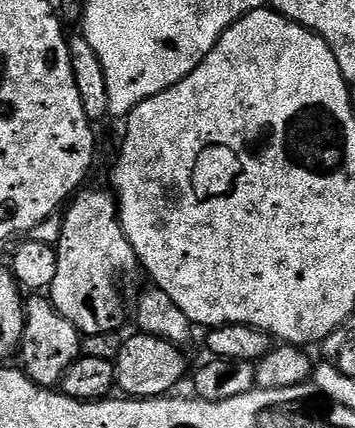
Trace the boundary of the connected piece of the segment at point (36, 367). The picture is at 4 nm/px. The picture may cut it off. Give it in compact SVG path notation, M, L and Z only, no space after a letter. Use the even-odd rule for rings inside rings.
M30 296L25 299L26 326L23 329L20 347L21 365L26 377L43 388L58 388L62 385L70 367L78 361L84 350L84 338L78 329L60 312L46 296Z

